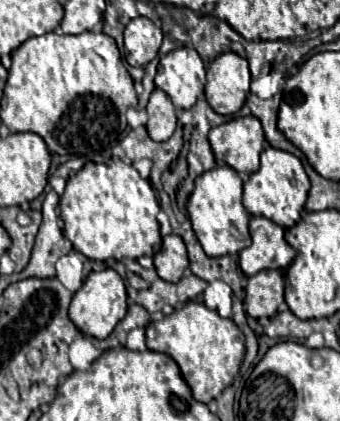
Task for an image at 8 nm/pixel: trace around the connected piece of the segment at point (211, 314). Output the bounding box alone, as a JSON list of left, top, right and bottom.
[145,301,245,403]

